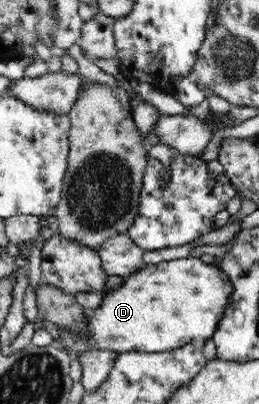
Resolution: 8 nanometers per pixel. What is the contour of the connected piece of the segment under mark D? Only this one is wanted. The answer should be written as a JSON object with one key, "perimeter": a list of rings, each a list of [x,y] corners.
{"perimeter":[[[193,256],[145,265],[123,279],[118,289],[102,296],[96,309],[85,309],[83,334],[55,326],[60,330],[60,350],[69,356],[74,382],[82,377],[80,355],[89,350],[157,353],[173,351],[193,341],[204,343],[214,335],[232,293],[232,284],[221,268]]]}

